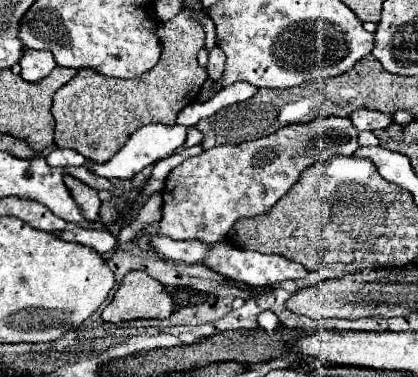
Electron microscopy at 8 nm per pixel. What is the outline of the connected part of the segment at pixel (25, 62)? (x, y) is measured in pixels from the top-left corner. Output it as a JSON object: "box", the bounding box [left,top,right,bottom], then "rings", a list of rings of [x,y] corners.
{"box":[19,49,57,83],"rings":[[[33,49],[23,51],[19,65],[21,65],[21,77],[25,81],[31,81],[31,83],[47,77],[57,67],[53,53],[49,53],[49,51],[33,51]]]}

